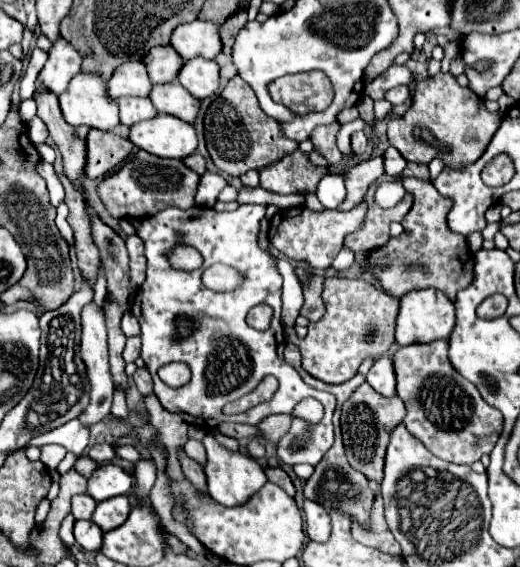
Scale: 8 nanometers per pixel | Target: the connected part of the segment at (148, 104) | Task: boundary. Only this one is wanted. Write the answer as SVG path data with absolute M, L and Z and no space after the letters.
M120 97L118 99L118 109L120 109L120 123L132 127L140 121L152 119L158 115L156 107L152 105L152 101L146 99L136 99L136 97Z

